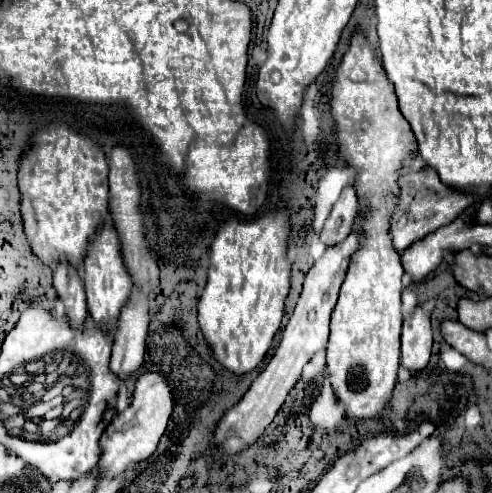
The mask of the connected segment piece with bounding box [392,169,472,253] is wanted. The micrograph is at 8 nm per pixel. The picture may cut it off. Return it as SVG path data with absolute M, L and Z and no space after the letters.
M432 169L406 173L398 179L398 185L400 195L398 207L392 215L392 241L400 253L414 241L424 239L428 233L434 233L436 229L452 223L464 209L468 209L468 205L472 205L472 197L468 197L468 193L452 193L452 189L444 189L444 185L440 185L440 177L436 177Z

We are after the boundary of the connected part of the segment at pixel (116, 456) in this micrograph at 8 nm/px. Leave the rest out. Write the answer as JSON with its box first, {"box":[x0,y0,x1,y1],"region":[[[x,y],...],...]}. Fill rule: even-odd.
{"box":[98,371,174,477],"region":[[[154,371],[142,373],[136,379],[136,389],[130,407],[112,419],[112,423],[108,425],[108,429],[100,439],[102,445],[102,457],[98,463],[100,477],[116,477],[124,473],[130,463],[148,459],[156,451],[156,445],[166,431],[172,411],[174,411],[174,395],[170,383]]]}

